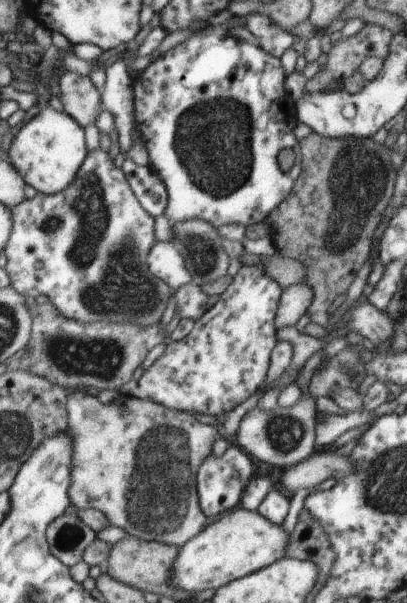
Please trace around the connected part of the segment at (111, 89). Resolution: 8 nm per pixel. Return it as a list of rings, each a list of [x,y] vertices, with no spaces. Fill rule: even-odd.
[[[112,59],[112,64],[105,69],[106,84],[103,90],[104,108],[114,116],[121,151],[133,146],[131,132],[136,126],[132,80],[127,71],[127,62],[128,59]]]

